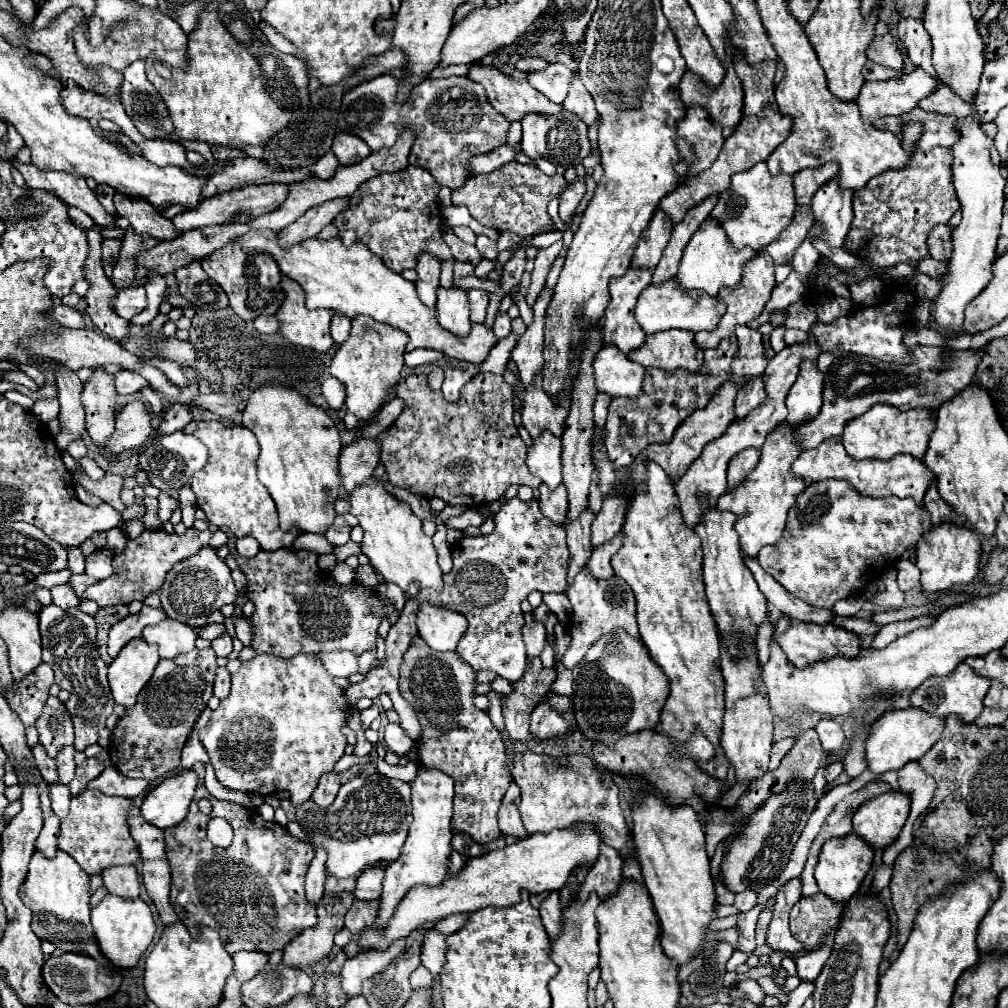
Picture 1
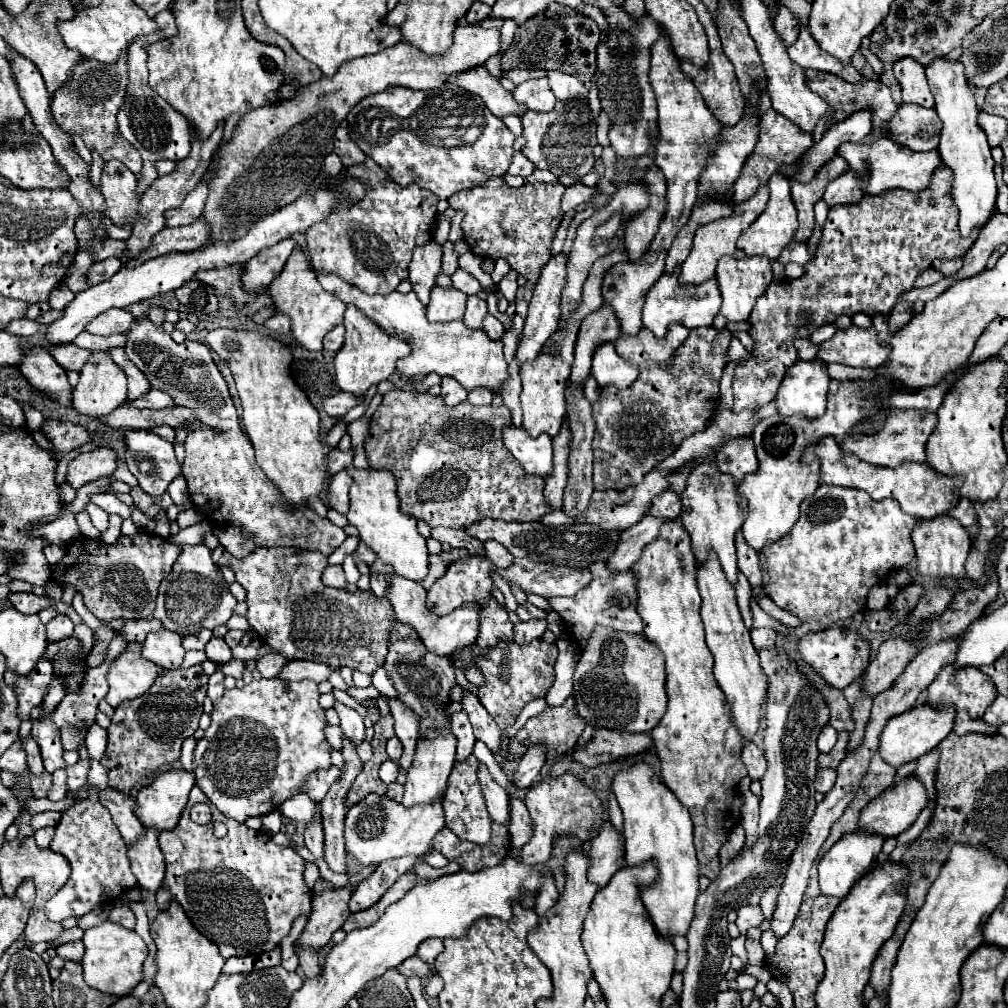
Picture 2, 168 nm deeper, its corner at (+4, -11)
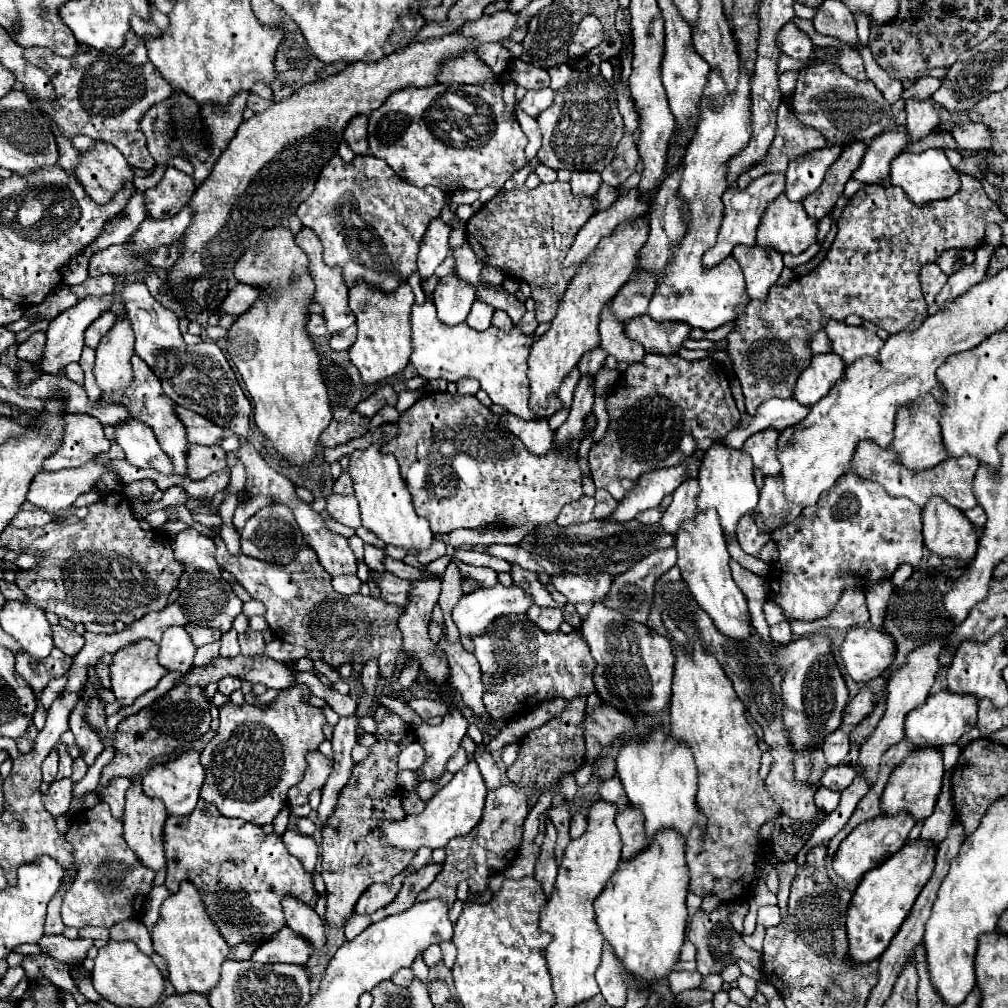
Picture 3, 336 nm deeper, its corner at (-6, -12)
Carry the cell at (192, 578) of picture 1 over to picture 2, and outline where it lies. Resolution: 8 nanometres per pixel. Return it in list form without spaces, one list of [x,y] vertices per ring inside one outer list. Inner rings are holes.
[[[203,543],[181,545],[181,553],[171,573],[159,585],[157,607],[153,617],[157,617],[165,629],[185,637],[201,629],[213,631],[217,625],[225,625],[233,615],[235,605],[237,599],[231,595],[221,569],[211,561],[211,551]]]

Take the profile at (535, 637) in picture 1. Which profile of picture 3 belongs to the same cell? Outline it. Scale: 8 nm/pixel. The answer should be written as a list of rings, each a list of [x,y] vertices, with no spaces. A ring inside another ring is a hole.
[[[531,606],[527,610],[527,618],[539,626],[543,632],[555,632],[559,630],[559,624],[563,622],[563,612],[559,608],[539,608]]]

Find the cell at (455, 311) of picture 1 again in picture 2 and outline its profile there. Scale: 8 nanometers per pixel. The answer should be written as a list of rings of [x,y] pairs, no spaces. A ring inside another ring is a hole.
[[[439,287],[431,289],[431,301],[427,305],[427,319],[433,323],[449,323],[455,319],[463,319],[467,295],[453,289],[453,287]]]

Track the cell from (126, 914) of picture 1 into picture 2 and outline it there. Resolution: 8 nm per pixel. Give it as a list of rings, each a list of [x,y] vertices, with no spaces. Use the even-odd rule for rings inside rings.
[[[105,921],[99,927],[85,931],[83,945],[85,955],[81,959],[81,965],[83,965],[83,979],[89,987],[107,995],[125,997],[131,995],[131,991],[139,981],[143,981],[143,961],[147,957],[147,945],[135,931]]]

